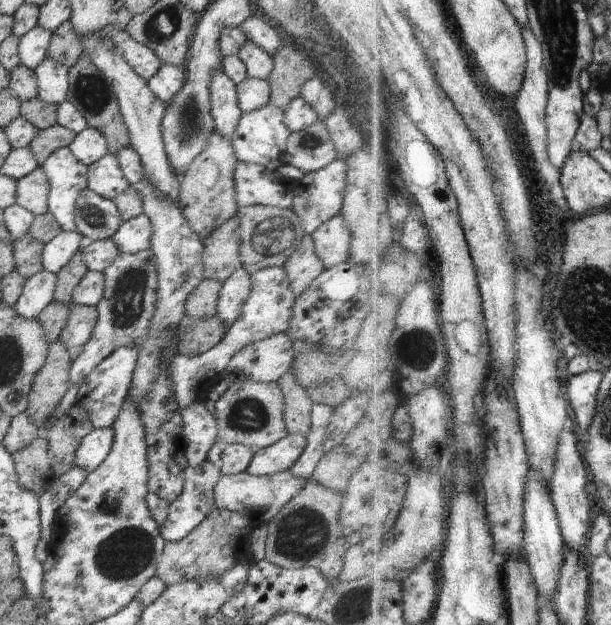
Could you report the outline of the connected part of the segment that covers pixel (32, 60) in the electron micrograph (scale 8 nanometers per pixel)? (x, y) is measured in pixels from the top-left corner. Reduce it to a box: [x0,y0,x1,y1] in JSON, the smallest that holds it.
[18,25,52,70]

